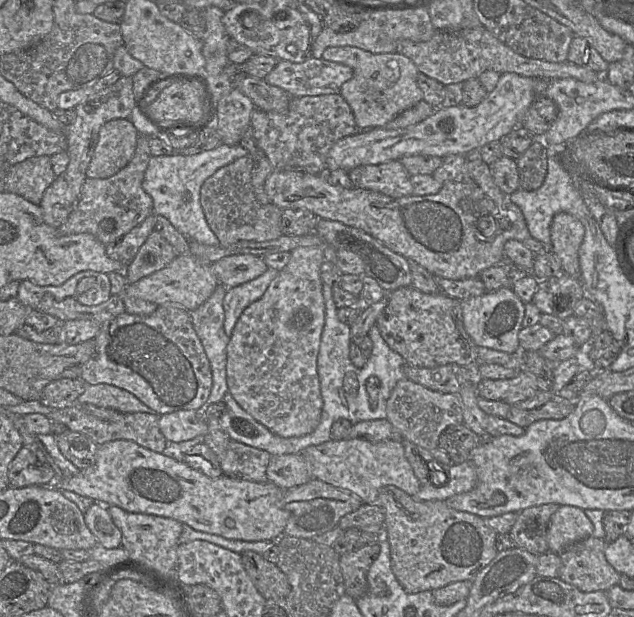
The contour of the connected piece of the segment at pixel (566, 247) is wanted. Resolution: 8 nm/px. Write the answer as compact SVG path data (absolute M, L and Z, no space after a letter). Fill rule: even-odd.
M560 212L553 217L550 225L550 251L558 258L565 273L579 279L579 249L584 234L585 228L575 216Z

